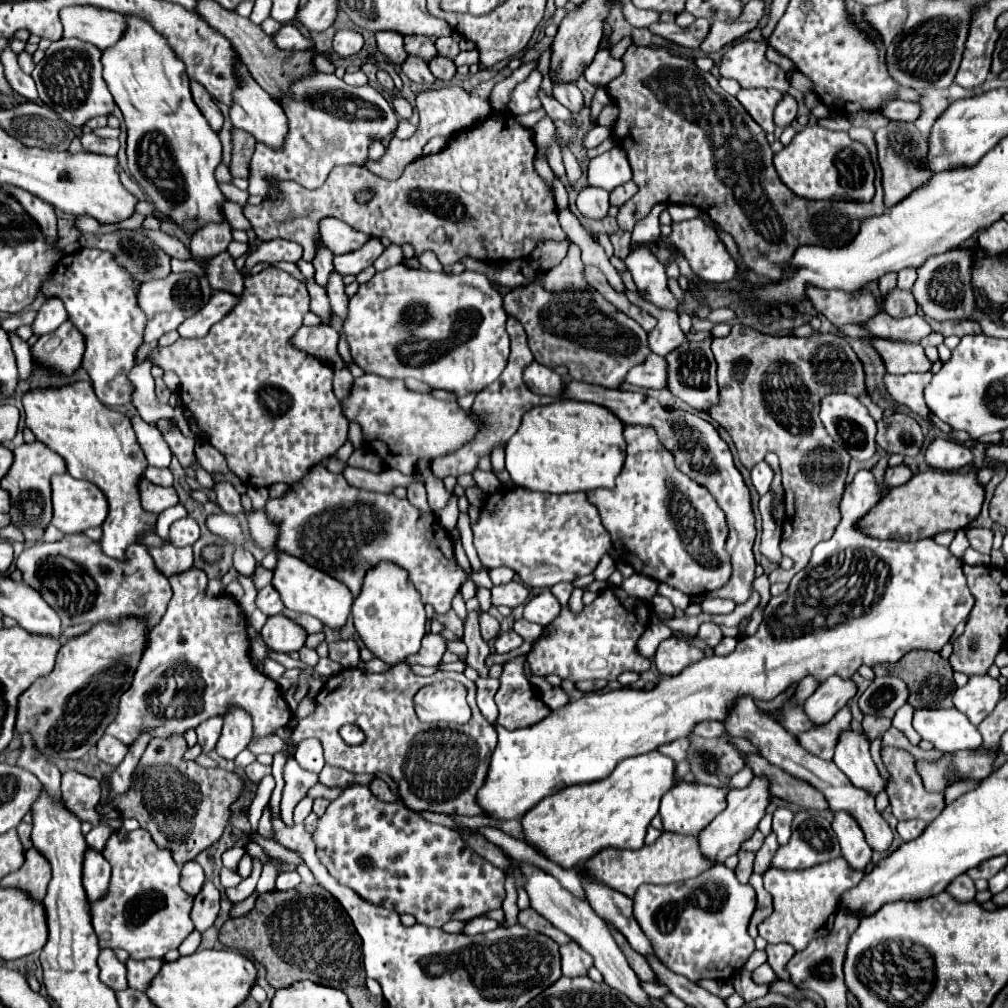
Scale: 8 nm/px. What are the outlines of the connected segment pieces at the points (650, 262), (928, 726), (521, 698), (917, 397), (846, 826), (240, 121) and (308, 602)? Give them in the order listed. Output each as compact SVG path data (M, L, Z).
M646 246L634 248L626 256L624 264L632 272L638 292L644 300L652 302L654 306L658 306L662 310L676 310L678 302L676 302L674 294L668 290L664 264L658 262L658 258L654 258L654 254L650 254L650 250L646 250Z
M956 708L916 710L914 730L944 752L976 750L982 746L982 736L976 726Z
M514 658L504 664L504 672L500 676L500 688L496 692L498 718L496 724L506 730L526 728L542 718L546 718L552 710L544 704L538 690L534 690L528 678L522 672L524 658Z
M908 372L902 376L884 374L884 386L894 402L910 408L914 414L928 420L932 412L924 402L924 386L930 382L930 378L932 378L930 372L924 372L924 374Z
M834 812L832 830L838 836L842 858L848 862L852 870L864 872L866 866L872 862L872 848L868 846L864 832L856 824L856 820L848 812Z
M244 64L238 66L238 80L240 86L234 91L234 103L230 108L230 120L234 128L242 128L246 132L250 132L258 142L278 150L278 146L282 146L284 138L286 138L286 114L280 108L278 102L274 102L254 80Z
M278 552L278 566L274 568L272 586L278 590L286 608L300 612L300 614L310 614L332 630L340 630L346 626L348 616L350 616L350 608L354 602L354 596L350 594L350 590L346 590L346 586L342 582L308 566L300 558L294 558L286 552Z

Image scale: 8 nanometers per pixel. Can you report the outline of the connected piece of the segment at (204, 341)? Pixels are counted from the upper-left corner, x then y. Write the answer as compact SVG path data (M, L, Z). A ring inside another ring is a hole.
M266 268L244 282L246 288L240 294L240 304L226 318L214 324L204 338L178 338L172 346L156 346L150 356L154 364L178 374L182 404L192 410L204 430L204 438L226 456L228 468L244 484L294 484L302 480L312 466L324 458L330 458L346 442L348 420L344 418L340 402L332 392L332 368L326 362L296 350L288 342L290 336L302 326L302 318L310 306L306 286L278 268Z

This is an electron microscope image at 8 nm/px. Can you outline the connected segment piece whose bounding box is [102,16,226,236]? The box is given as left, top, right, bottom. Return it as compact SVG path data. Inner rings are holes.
M126 16L128 30L112 48L102 52L104 72L102 78L114 96L116 106L120 108L126 124L126 154L128 154L128 172L140 184L154 208L178 224L188 236L202 226L202 222L218 222L224 218L224 194L216 182L216 166L222 162L222 144L210 124L198 110L192 100L188 74L184 62L176 58L164 36L160 36L146 20L136 16Z

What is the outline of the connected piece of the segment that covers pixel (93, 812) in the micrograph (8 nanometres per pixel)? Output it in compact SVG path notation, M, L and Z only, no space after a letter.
M76 770L64 772L62 800L66 810L72 810L72 814L82 822L90 822L92 826L98 826L98 822L106 822L102 814L96 810L100 802L100 782L96 778L84 776Z

